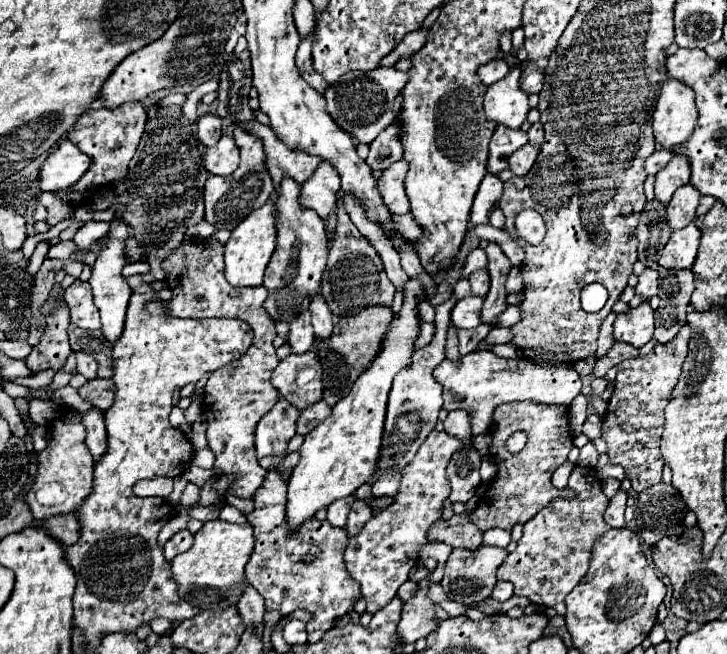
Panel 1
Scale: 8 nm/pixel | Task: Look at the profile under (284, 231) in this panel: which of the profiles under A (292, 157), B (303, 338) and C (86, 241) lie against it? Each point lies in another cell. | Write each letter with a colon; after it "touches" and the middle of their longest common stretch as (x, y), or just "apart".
A: touches (282, 180)
B: touches (297, 317)
C: apart

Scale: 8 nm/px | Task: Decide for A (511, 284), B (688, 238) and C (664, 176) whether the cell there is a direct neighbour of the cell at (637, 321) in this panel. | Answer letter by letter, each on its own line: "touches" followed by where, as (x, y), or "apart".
A: apart
B: apart
C: apart

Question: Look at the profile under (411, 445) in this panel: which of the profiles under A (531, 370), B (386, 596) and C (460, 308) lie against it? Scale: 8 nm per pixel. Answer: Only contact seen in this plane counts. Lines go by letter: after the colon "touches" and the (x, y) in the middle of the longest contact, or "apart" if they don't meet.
A: touches (439, 381)
B: touches (417, 449)
C: touches (450, 311)

